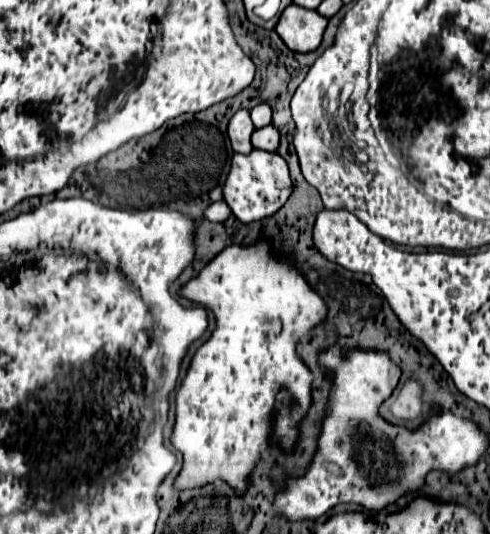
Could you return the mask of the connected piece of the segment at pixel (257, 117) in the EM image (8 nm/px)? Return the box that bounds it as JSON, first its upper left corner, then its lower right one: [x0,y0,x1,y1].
[250,104,272,128]

